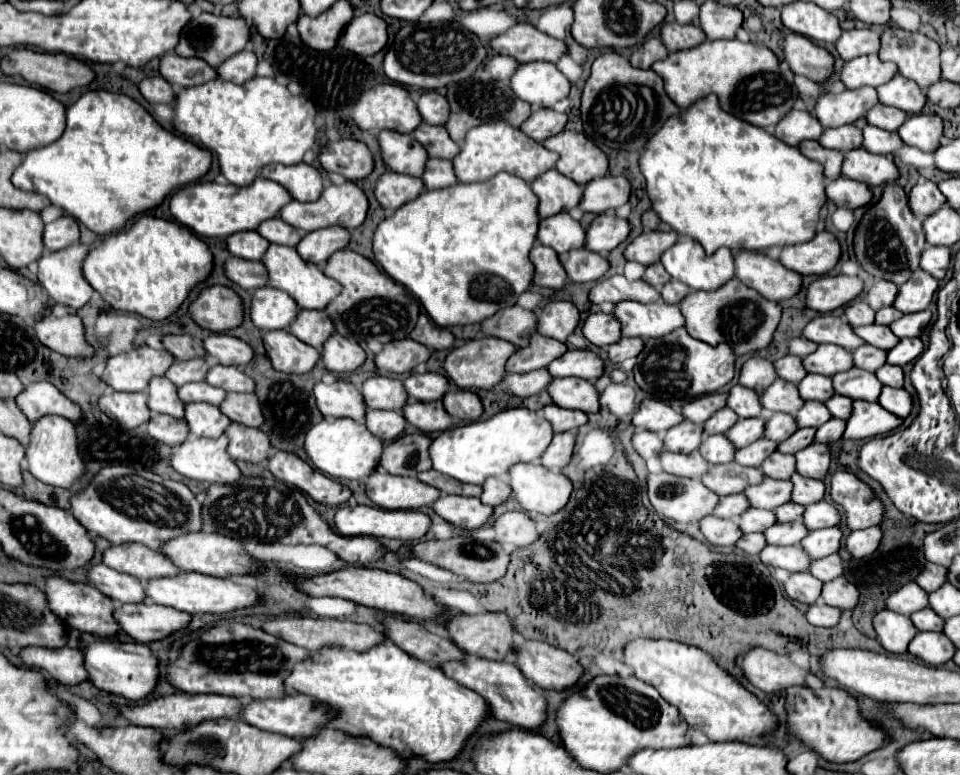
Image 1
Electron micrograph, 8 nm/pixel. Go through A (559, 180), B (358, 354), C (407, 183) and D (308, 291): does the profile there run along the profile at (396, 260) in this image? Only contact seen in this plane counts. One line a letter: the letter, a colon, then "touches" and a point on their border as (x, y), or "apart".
A: touches (537, 201)
B: apart
C: touches (408, 202)
D: apart

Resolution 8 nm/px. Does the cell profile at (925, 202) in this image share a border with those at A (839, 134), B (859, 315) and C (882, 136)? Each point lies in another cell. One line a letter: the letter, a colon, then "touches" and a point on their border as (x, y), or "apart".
A: apart
B: apart
C: apart

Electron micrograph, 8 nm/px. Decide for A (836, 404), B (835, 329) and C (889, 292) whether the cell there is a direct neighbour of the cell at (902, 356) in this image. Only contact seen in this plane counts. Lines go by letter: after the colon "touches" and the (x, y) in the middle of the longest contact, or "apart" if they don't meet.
A: apart
B: apart
C: apart

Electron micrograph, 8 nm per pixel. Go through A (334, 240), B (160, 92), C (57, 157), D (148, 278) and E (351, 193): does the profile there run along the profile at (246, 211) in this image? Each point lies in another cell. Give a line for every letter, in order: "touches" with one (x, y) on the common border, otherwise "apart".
A: apart
B: apart
C: touches (183, 187)
D: touches (190, 229)
E: touches (284, 206)

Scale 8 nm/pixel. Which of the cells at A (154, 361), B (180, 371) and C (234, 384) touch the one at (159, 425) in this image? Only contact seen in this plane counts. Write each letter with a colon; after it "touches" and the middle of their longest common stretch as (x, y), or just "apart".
A: apart
B: apart
C: apart

